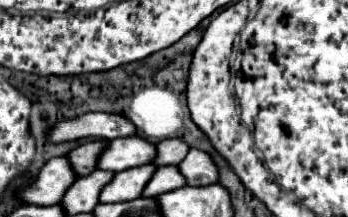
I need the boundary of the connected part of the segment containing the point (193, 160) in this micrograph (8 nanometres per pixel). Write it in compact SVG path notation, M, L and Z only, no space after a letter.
M191 148L187 158L179 164L179 170L183 172L183 176L187 176L189 186L209 186L219 182L219 168L203 150Z

